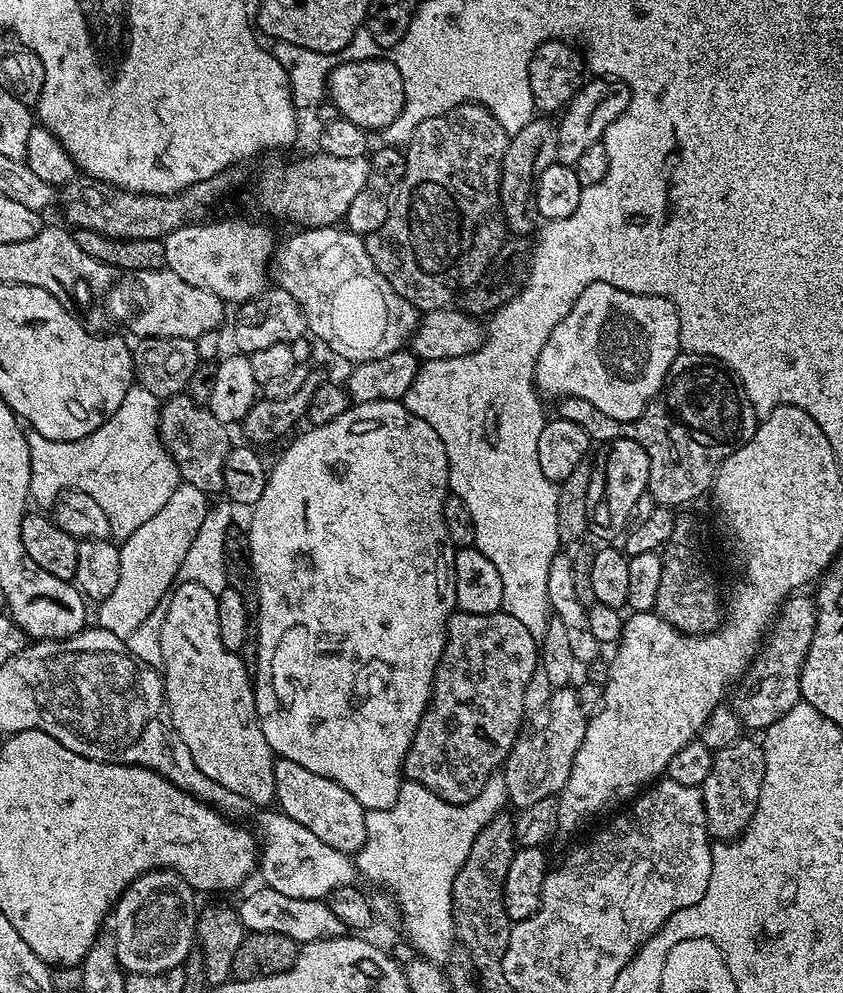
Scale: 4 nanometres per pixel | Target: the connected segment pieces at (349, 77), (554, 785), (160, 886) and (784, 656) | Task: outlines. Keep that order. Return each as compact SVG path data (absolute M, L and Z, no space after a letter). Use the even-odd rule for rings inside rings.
M395 59L344 60L328 75L327 99L337 108L345 120L354 122L359 128L391 129L392 124L404 109L404 83Z
M575 687L553 688L543 712L535 713L536 729L527 736L521 735L512 753L502 765L502 775L508 791L508 804L519 810L542 802L542 798L553 798L564 789L566 778L574 766L574 754L582 746L586 734L588 717L579 705L579 694Z
M170 868L143 872L130 885L110 913L110 935L116 943L116 957L125 973L158 976L183 965L197 943L197 893L183 876Z
M767 639L763 641L762 647L766 650L766 654L762 654L764 658L754 657L730 692L730 707L738 714L745 729L767 730L794 705L801 703L800 672L808 652L800 646L794 646L794 642L770 642Z

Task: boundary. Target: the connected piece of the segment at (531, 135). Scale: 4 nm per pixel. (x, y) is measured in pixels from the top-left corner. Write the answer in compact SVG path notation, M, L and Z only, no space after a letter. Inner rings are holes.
M525 119L522 130L510 137L502 162L500 175L500 204L502 219L509 231L520 236L535 233L538 228L538 206L536 205L536 178L538 166L556 163L556 124L551 119Z

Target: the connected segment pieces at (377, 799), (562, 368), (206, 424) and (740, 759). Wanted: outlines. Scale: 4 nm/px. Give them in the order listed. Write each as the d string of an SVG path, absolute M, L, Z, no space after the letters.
M379 400L378 402L366 402L365 404L352 404L346 410L346 414L338 414L334 422L318 424L307 429L280 457L276 460L276 465L271 465L266 490L262 490L262 498L258 498L256 504L251 505L252 521L246 524L248 549L252 564L256 567L256 600L260 603L260 617L255 617L254 628L260 633L255 633L254 648L256 644L256 668L254 664L254 691L256 693L256 712L260 715L260 729L262 734L266 734L266 742L270 742L273 753L279 759L298 762L298 766L306 766L313 774L322 774L322 778L330 778L338 782L358 802L365 810L369 808L389 808L398 798L398 790L402 783L402 773L404 770L404 756L408 752L408 747L412 744L414 734L424 717L424 711L428 709L428 700L432 696L432 683L436 677L436 667L444 653L444 643L448 637L448 619L452 616L456 608L456 583L454 582L454 562L456 561L457 549L454 547L452 539L446 534L446 522L442 518L442 506L444 499L450 494L448 487L448 459L446 458L446 446L434 434L434 426L430 422L422 422L410 410L406 410L403 402L398 400Z
M594 282L578 294L574 306L570 306L570 314L550 330L550 338L546 338L546 346L538 354L536 391L545 397L586 398L590 406L598 406L610 418L636 420L649 402L659 396L666 374L681 351L678 314L665 296L644 296L618 290L618 286L606 282Z
M187 394L169 396L160 405L160 435L178 466L181 481L209 494L224 491L224 467L234 440L228 437L229 425L218 422L208 407L195 404Z
M741 738L730 746L715 749L710 774L706 774L706 782L699 787L708 819L708 835L713 841L734 840L748 829L758 806L758 794L765 774L764 749L757 741L755 744L752 740Z

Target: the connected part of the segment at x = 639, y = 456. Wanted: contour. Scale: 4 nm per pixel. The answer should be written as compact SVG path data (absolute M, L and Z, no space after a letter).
M618 438L599 445L600 448L590 460L592 473L590 474L590 490L586 494L586 506L588 507L588 532L596 535L600 542L612 542L632 524L632 511L638 497L648 491L648 479L650 478L650 458L646 458L646 450L638 446L630 438Z

